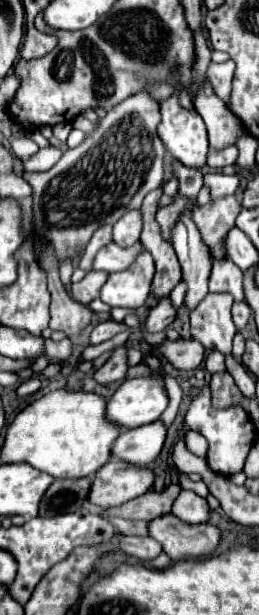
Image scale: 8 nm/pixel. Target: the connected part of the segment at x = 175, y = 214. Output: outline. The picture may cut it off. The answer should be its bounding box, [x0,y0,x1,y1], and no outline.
[157,196,187,240]

